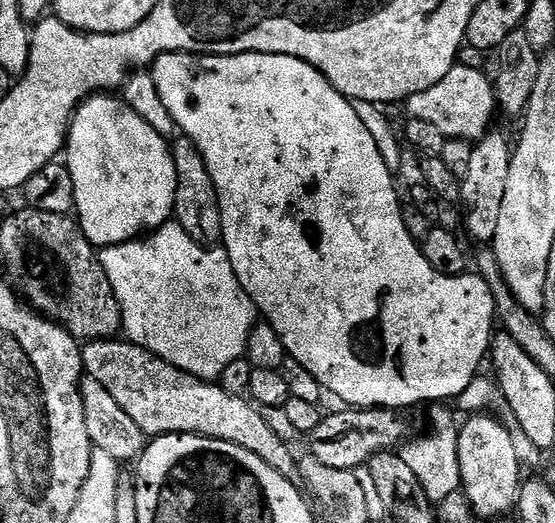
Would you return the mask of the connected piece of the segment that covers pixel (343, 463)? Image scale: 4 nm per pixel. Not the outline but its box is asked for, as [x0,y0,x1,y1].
[310,408,408,470]

